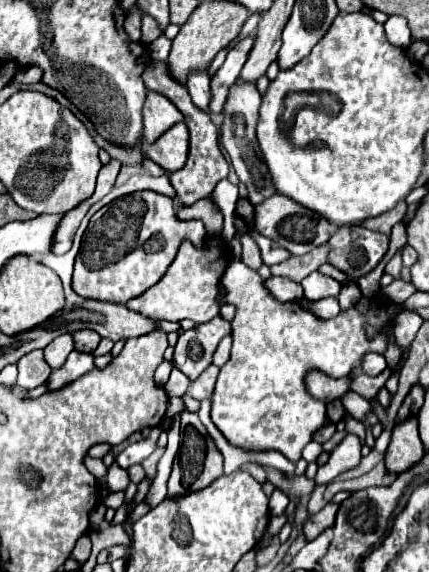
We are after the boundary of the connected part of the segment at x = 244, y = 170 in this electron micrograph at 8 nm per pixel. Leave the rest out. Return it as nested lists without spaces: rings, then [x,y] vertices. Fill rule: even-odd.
[[[238,78],[238,82],[228,92],[226,106],[222,110],[222,124],[220,124],[222,146],[226,148],[240,182],[244,182],[248,186],[248,200],[254,206],[260,204],[262,200],[266,200],[268,196],[272,196],[276,192],[274,184],[270,182],[270,174],[266,170],[266,164],[264,164],[264,160],[260,156],[258,144],[256,144],[258,106],[260,106],[260,92],[258,92],[256,84],[254,82],[242,82],[242,78]]]

